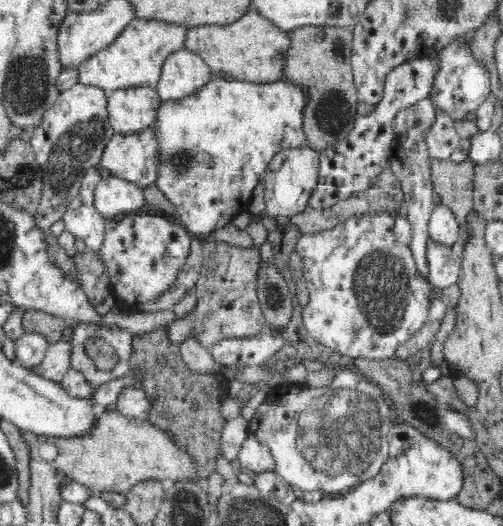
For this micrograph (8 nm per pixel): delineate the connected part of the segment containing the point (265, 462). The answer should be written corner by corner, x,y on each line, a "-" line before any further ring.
249,435
245,441
241,452
238,454
238,460
242,470
249,473
275,473
278,467
271,449
259,442
254,435

